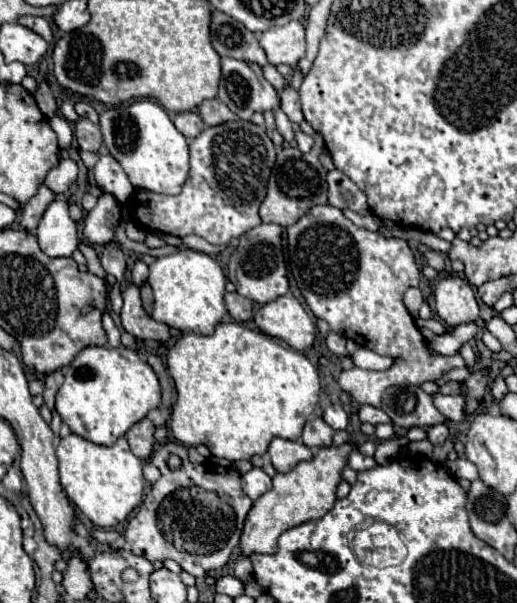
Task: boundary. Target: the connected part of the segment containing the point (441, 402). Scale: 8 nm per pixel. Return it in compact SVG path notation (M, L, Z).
M435 393L433 395L433 403L435 407L441 411L441 415L449 421L463 421L465 419L465 403L463 403L463 393L461 395L441 395Z

